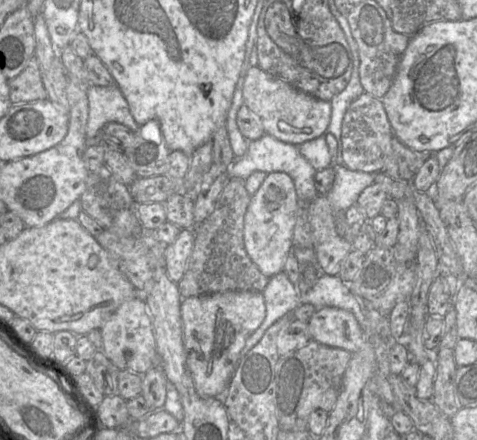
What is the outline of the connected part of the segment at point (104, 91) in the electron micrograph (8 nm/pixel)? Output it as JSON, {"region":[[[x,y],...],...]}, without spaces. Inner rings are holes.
{"region":[[[116,84],[110,86],[90,85],[88,97],[89,114],[86,126],[87,138],[100,135],[105,124],[118,122],[136,132],[140,129],[134,120],[128,102]]]}

